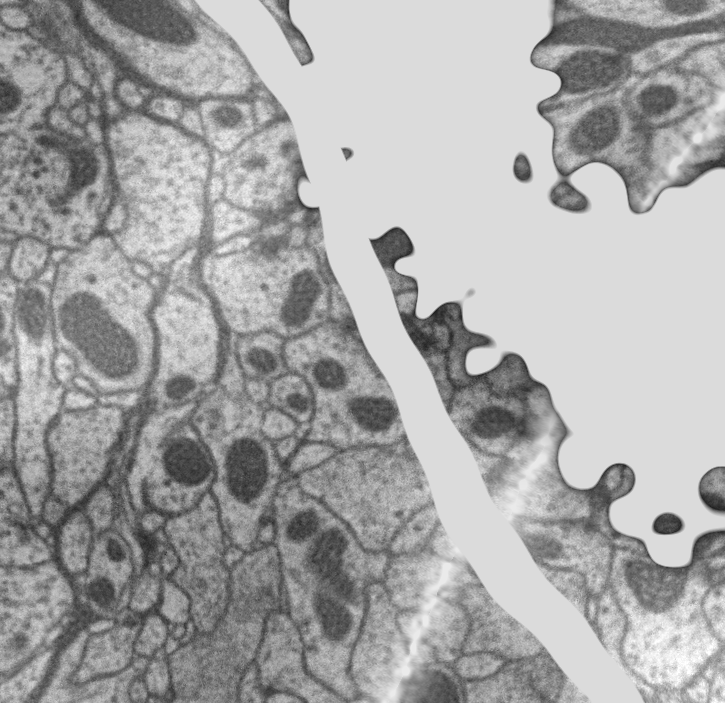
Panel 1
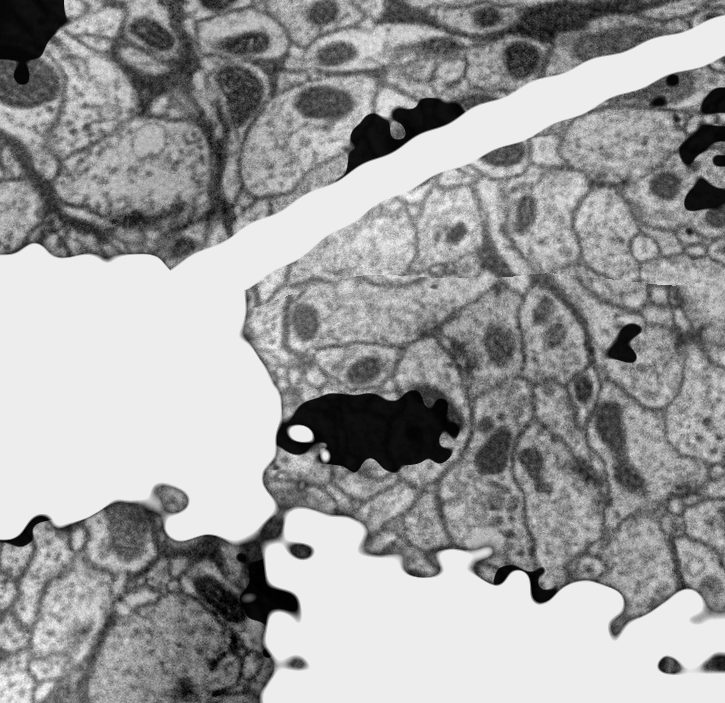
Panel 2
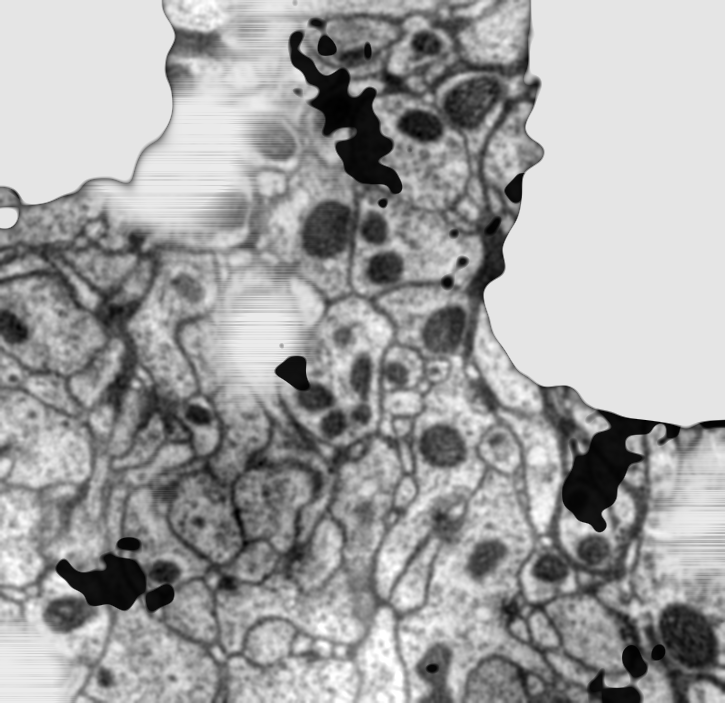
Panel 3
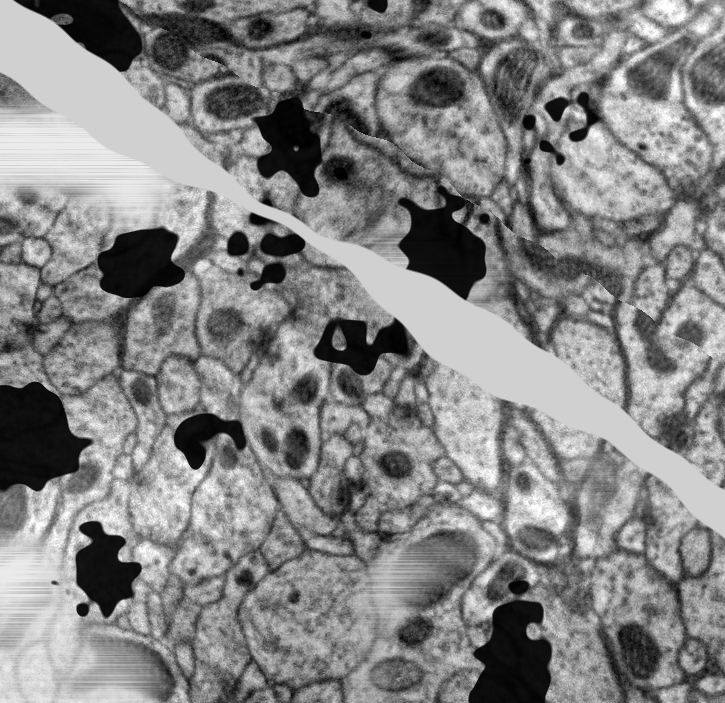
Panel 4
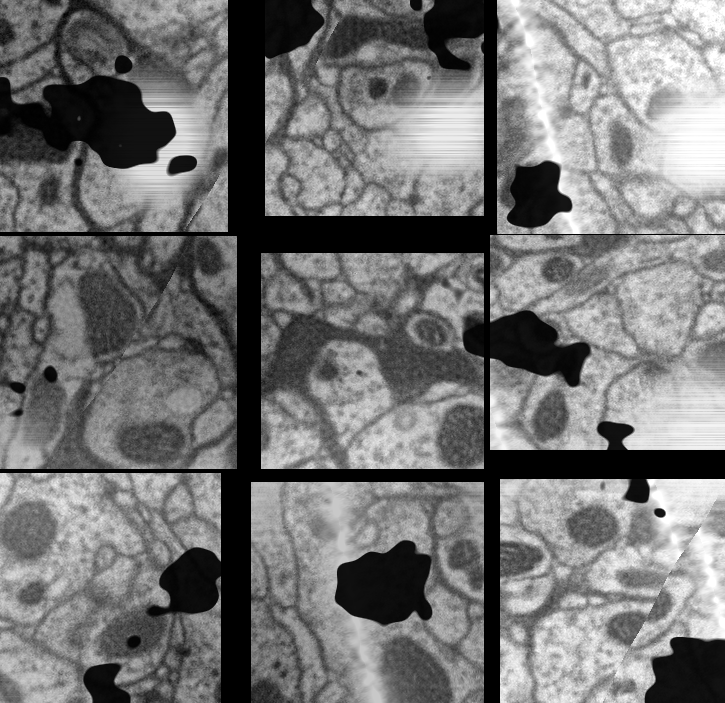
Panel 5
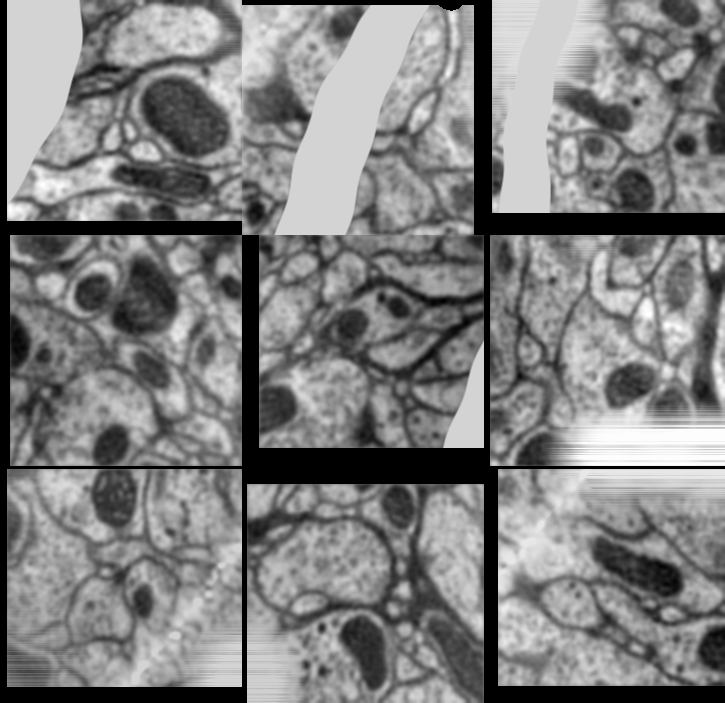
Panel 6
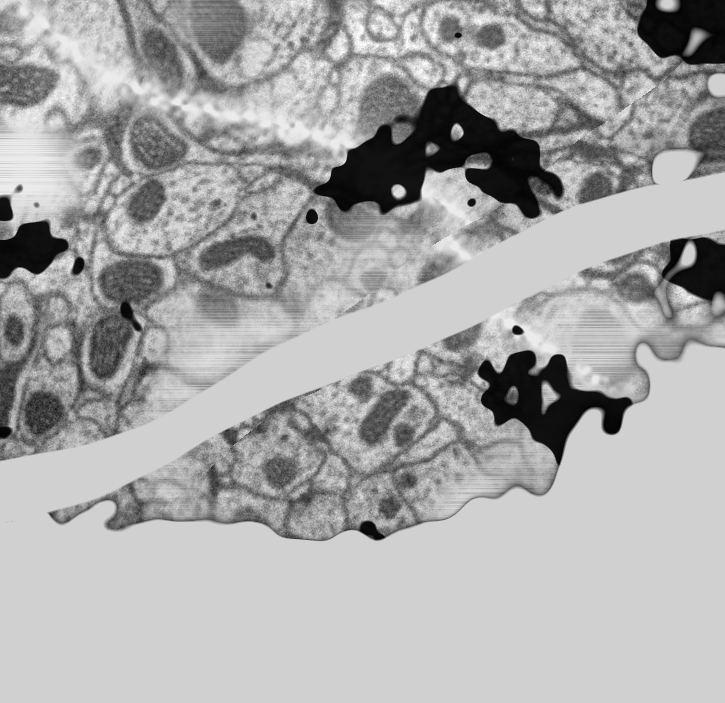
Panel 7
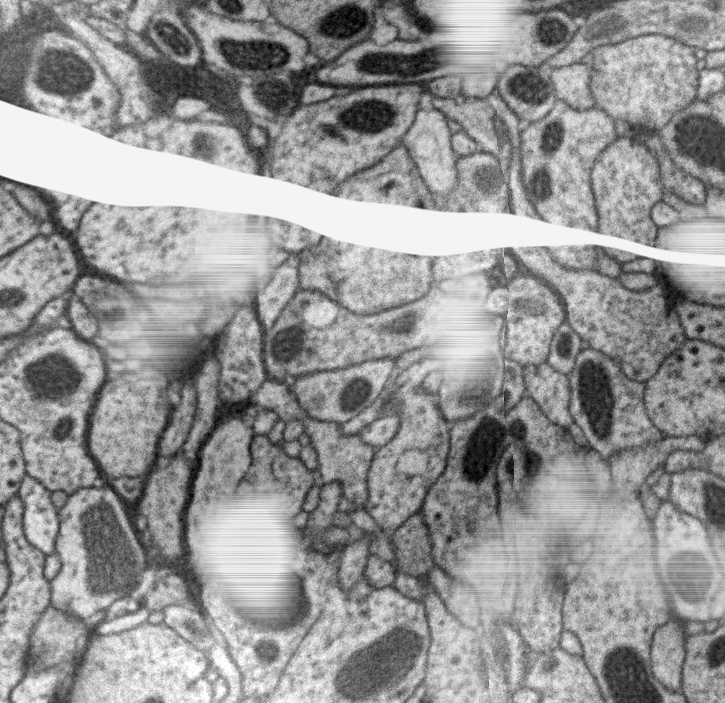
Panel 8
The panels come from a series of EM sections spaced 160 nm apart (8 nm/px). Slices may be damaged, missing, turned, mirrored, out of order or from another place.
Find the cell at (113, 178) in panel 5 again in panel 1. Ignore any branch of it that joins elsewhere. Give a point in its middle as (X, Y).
(79, 441)

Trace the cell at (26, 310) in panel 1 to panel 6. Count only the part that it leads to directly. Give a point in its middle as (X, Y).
(109, 171)

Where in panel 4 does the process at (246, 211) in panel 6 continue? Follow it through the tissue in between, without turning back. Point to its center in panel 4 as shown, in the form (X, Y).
(142, 392)

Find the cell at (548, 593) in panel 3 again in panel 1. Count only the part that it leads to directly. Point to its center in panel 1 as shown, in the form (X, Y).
(145, 594)

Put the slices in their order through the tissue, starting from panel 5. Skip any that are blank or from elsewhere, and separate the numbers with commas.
5, 8, 2, 4, 7, 3, 6, 1

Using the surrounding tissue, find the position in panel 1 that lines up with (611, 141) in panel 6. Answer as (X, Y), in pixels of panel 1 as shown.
(305, 381)

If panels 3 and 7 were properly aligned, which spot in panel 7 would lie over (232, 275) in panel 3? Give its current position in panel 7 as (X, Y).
(233, 473)

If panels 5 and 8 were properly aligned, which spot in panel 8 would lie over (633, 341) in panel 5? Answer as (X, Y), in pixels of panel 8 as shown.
(627, 112)

